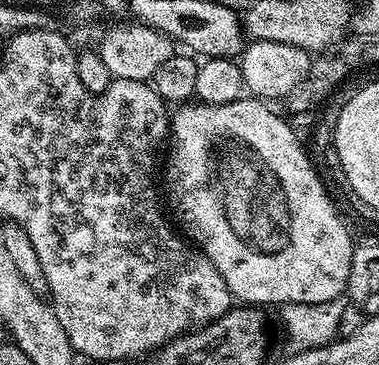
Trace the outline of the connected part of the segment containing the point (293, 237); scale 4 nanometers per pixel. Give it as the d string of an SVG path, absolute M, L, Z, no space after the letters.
M244 97L237 101L229 101L229 105L209 105L198 101L188 101L178 108L179 111L169 119L169 151L167 171L171 174L171 195L175 198L175 211L179 214L178 226L185 232L186 238L203 252L213 265L225 277L225 285L229 285L232 296L243 305L264 305L263 303L320 303L333 301L346 292L349 281L349 265L353 261L356 244L351 243L351 235L343 224L341 216L335 212L336 200L328 195L323 187L314 166L309 165L309 155L299 144L295 131L286 123L282 114L270 111L268 104L258 97Z

